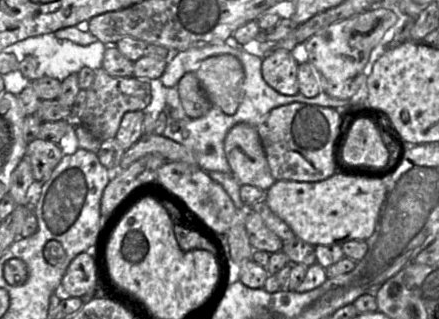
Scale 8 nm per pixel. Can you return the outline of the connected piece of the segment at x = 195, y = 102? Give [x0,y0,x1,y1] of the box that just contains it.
[177,72,212,119]

